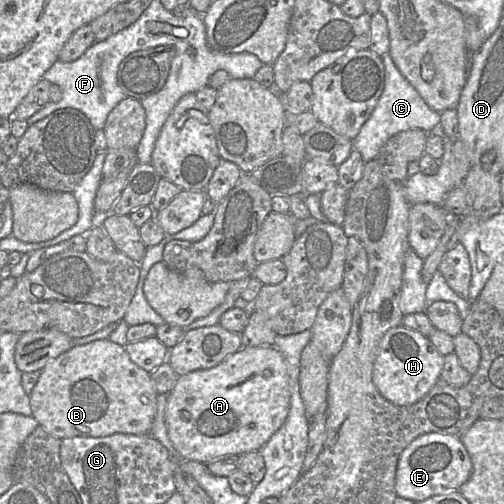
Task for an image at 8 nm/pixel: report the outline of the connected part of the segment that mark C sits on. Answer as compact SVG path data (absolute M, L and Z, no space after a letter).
M389 53L381 57L384 63L383 92L369 119L362 125L353 140L353 149L361 154L365 163L375 159L381 147L395 134L413 129L429 133L441 120L441 113L432 110L425 103L415 88L398 70Z

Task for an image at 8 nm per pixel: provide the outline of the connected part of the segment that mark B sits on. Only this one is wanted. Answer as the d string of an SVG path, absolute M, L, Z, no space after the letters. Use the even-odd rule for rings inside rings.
M109 339L95 340L70 350L50 360L29 394L32 416L52 436L65 439L76 436L106 437L116 433L150 434L156 413L158 392L151 373L130 359L125 346Z

